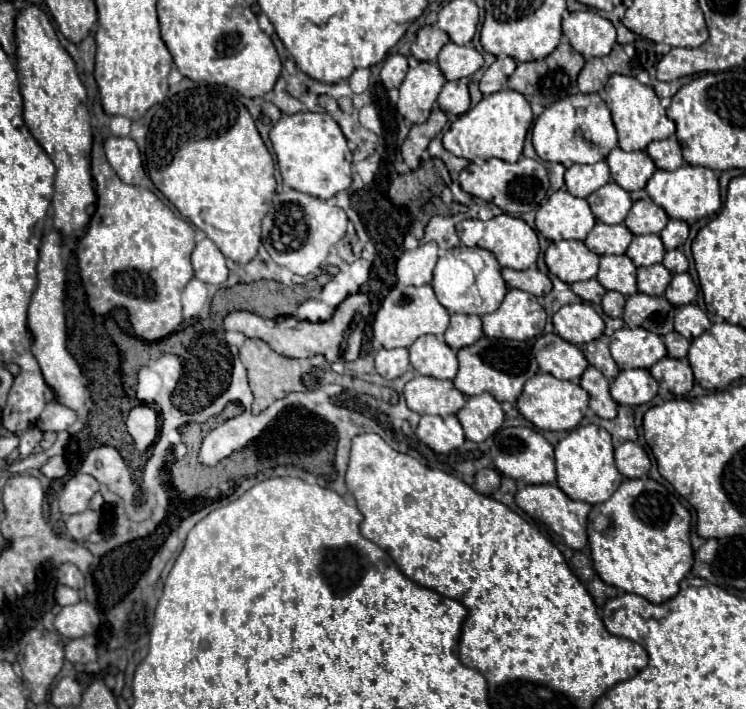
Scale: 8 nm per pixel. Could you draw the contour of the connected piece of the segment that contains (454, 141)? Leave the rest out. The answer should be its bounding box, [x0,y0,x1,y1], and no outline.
[442,90,532,162]

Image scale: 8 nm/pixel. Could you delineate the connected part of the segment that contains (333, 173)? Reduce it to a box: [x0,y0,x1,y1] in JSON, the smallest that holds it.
[270,112,352,200]

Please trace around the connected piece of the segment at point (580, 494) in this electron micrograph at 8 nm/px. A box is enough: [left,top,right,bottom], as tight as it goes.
[556,426,624,504]

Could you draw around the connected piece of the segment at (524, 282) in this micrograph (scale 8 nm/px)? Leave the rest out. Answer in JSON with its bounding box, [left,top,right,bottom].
[502,266,552,296]

